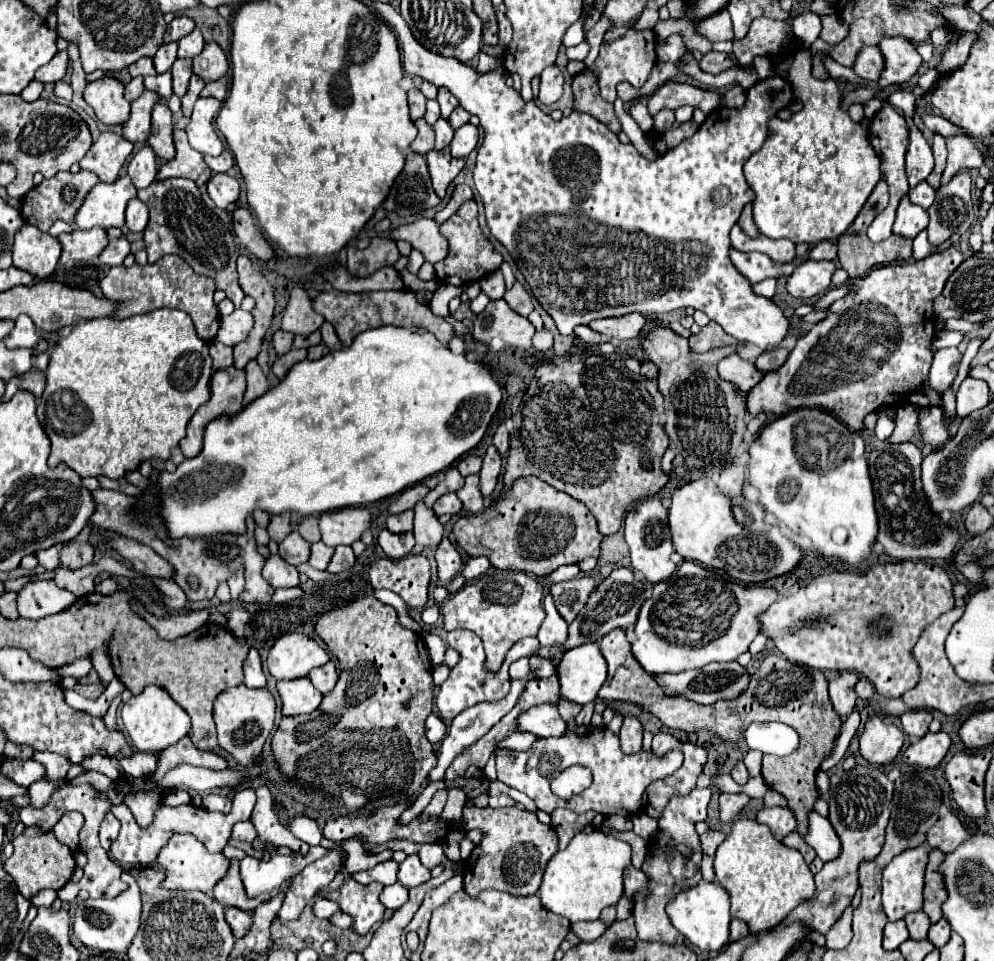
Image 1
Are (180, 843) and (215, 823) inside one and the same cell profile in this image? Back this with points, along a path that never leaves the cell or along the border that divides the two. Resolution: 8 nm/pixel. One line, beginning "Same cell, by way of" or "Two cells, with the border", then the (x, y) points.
Two cells, with the border (155, 866), (162, 847), (166, 846), (170, 837), (178, 833), (193, 835), (199, 842), (205, 845), (209, 852), (222, 852)

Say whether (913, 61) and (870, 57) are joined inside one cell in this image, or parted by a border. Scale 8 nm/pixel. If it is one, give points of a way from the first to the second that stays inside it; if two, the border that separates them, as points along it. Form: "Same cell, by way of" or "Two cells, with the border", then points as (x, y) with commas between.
Two cells, with the border (877, 46), (878, 49), (881, 49), (882, 57), (885, 57), (885, 69), (882, 71), (881, 79), (878, 81), (877, 85)

